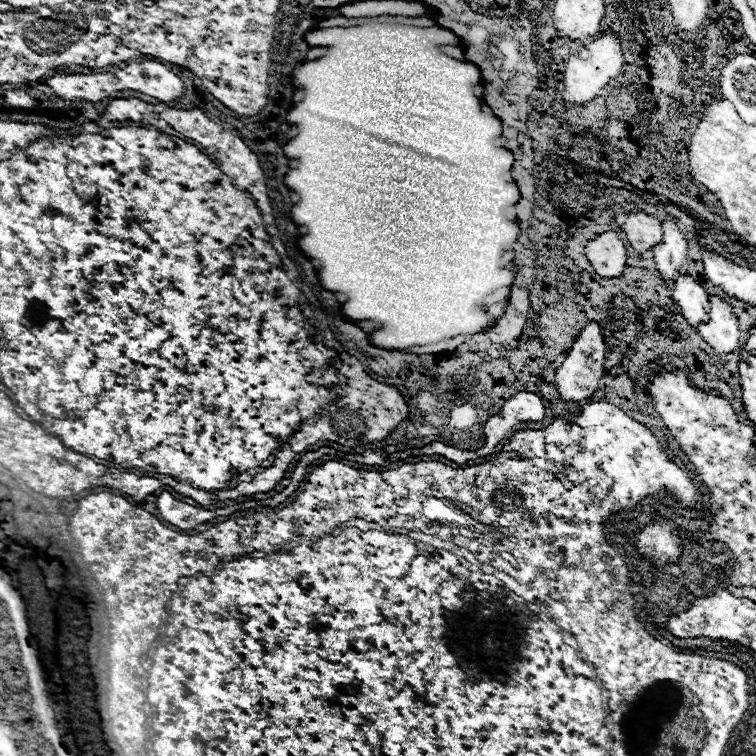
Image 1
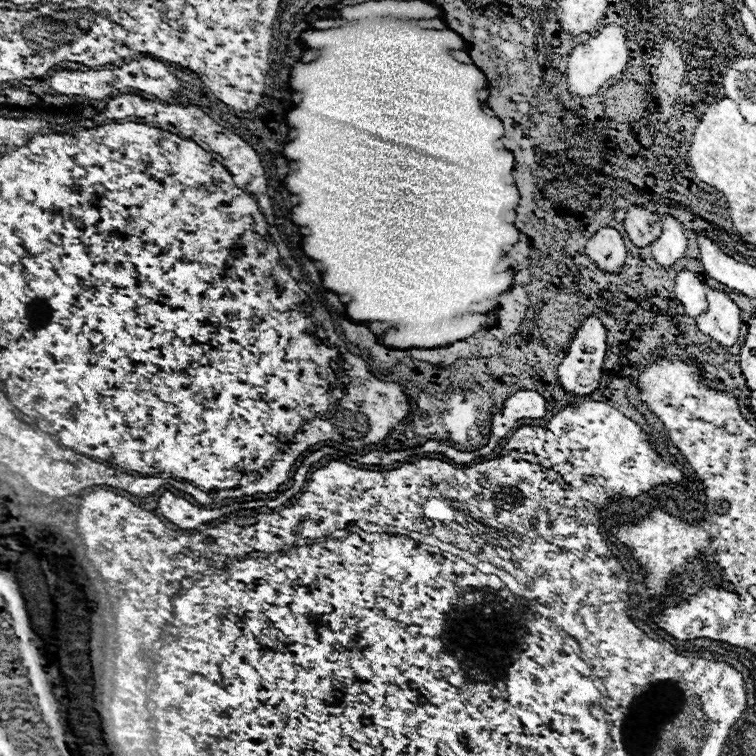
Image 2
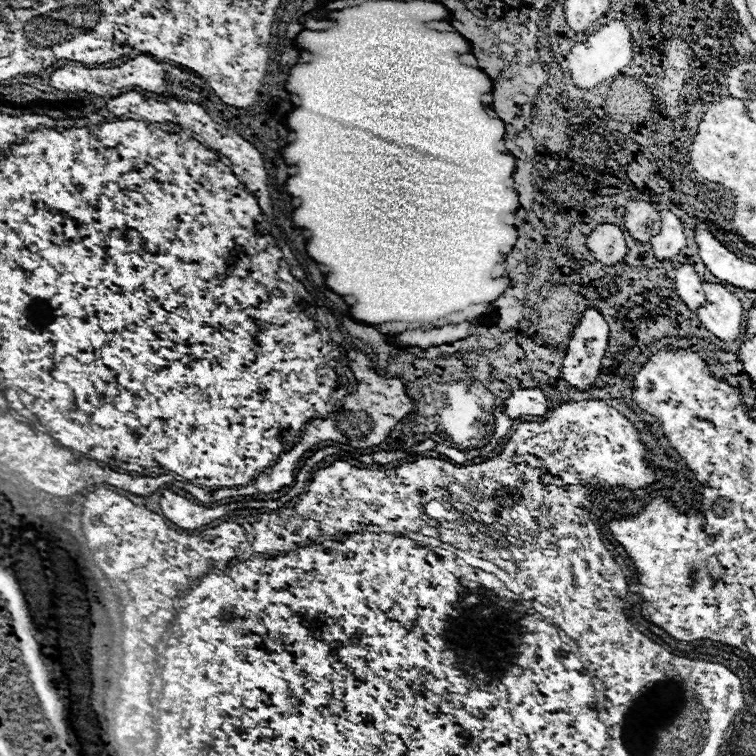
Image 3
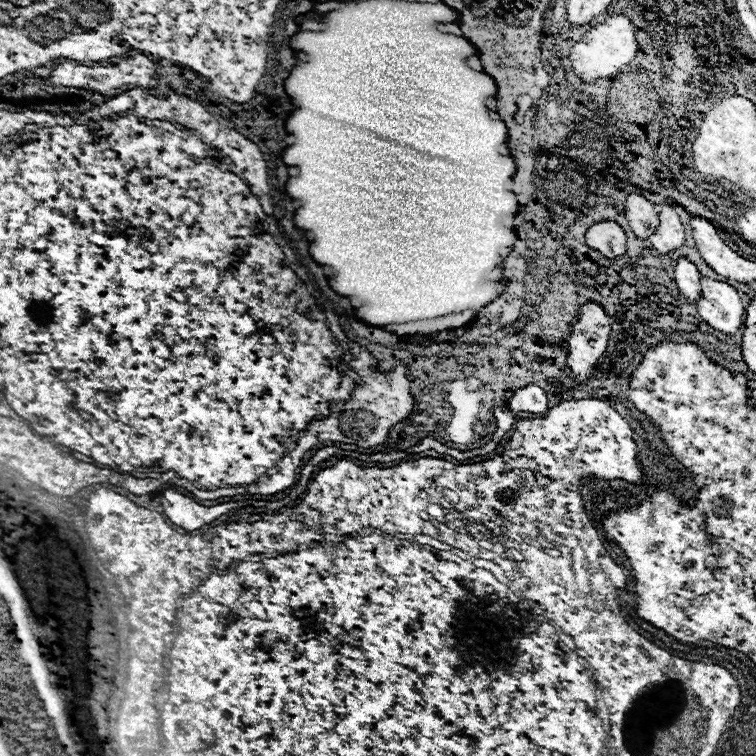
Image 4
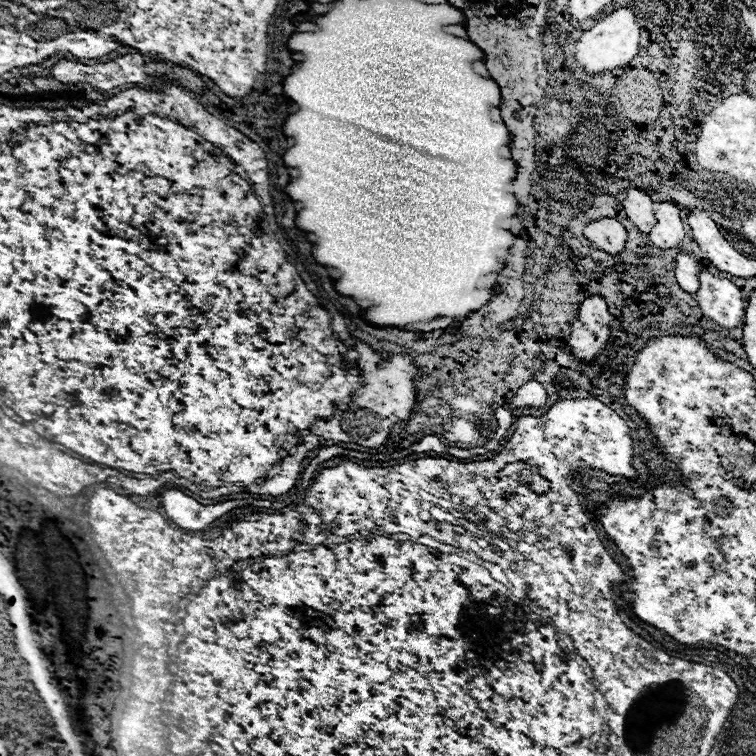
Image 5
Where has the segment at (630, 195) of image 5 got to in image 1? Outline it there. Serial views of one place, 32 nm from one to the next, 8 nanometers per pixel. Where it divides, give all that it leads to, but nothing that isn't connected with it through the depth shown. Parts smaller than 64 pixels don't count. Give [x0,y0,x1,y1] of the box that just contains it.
[624,210,662,252]

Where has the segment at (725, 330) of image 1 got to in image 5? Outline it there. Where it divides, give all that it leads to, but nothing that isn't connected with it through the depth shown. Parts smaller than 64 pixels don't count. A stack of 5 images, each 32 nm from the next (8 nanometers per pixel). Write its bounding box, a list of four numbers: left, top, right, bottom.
[696,270,746,330]

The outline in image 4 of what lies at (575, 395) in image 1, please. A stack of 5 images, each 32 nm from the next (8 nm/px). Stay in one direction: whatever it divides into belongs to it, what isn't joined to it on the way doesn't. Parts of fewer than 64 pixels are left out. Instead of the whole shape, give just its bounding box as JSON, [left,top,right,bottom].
[568,302,610,380]

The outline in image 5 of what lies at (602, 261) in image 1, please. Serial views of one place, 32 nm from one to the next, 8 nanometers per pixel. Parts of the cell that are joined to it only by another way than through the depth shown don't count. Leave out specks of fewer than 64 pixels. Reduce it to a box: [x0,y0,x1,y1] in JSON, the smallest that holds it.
[584,216,626,254]

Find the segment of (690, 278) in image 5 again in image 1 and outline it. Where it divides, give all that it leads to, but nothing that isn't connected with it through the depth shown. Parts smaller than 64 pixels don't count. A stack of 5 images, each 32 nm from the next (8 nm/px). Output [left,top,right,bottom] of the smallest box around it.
[672,274,710,328]

